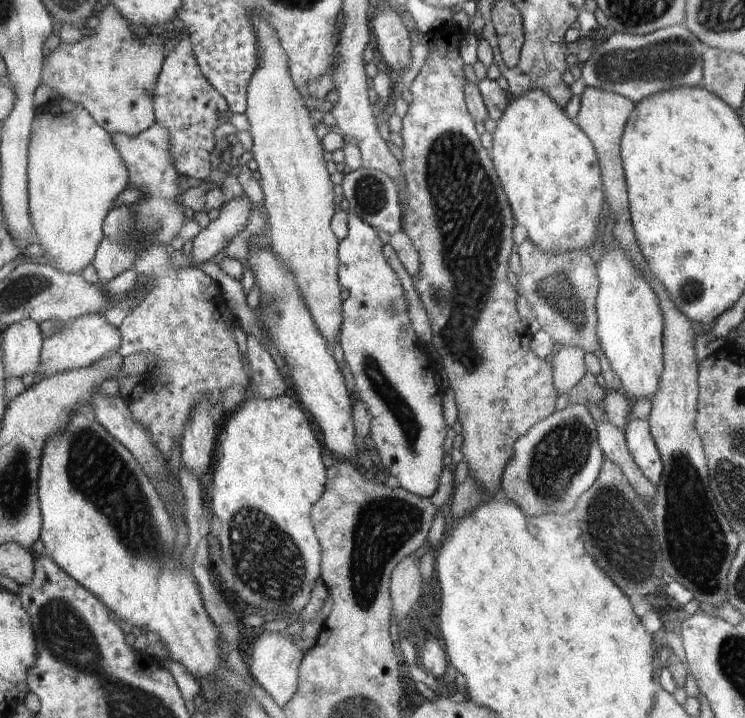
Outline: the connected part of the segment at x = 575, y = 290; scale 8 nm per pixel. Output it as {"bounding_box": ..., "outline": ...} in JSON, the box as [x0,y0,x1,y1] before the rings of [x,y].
{"bounding_box":[516,238,602,354],"outline":[[[528,238],[518,246],[521,272],[516,275],[521,296],[530,304],[542,331],[548,333],[557,344],[575,347],[585,354],[602,352],[597,336],[597,313],[595,308],[599,279],[594,262],[588,251],[567,251],[550,256],[541,252]]]}

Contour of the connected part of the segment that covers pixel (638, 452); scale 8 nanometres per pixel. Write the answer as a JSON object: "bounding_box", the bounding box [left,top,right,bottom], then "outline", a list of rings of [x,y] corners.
{"bounding_box":[624,418,663,485],"outline":[[[631,418],[624,432],[632,459],[644,477],[652,485],[658,485],[663,474],[663,461],[651,436],[649,420]]]}

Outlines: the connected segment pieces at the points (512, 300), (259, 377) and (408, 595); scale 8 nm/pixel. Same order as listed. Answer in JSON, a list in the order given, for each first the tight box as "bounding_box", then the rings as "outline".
[{"bounding_box":[399,26,559,496],"outline":[[[444,26],[442,29],[430,34],[432,41],[430,42],[430,55],[426,60],[421,72],[414,78],[410,84],[410,92],[412,93],[412,103],[409,104],[408,113],[403,118],[404,128],[402,128],[402,138],[404,139],[404,147],[402,148],[402,160],[399,161],[400,171],[403,175],[405,189],[403,190],[403,203],[401,204],[401,231],[408,236],[411,244],[415,247],[419,257],[420,267],[419,276],[413,280],[414,288],[418,292],[418,296],[428,313],[430,325],[432,325],[432,348],[435,350],[438,359],[441,359],[438,368],[441,372],[448,376],[449,388],[454,392],[456,407],[458,410],[458,421],[463,427],[464,445],[461,452],[464,455],[464,461],[468,463],[469,473],[479,482],[483,491],[487,496],[494,496],[498,484],[501,482],[503,471],[507,466],[508,460],[512,457],[513,447],[516,440],[520,439],[530,428],[548,418],[556,411],[556,402],[559,393],[554,385],[553,366],[548,360],[540,358],[531,348],[533,334],[522,324],[520,314],[518,313],[517,291],[508,282],[509,259],[512,248],[515,245],[513,241],[513,228],[516,225],[510,204],[506,199],[506,194],[499,182],[495,167],[493,166],[489,153],[481,145],[480,136],[475,128],[475,121],[468,113],[465,97],[464,84],[466,76],[463,71],[465,63],[459,56],[459,44],[462,38],[462,32],[452,26]]]},{"bounding_box":[248,335,286,399],"outline":[[[248,335],[248,361],[252,372],[249,380],[264,399],[272,399],[284,395],[286,384],[269,349],[256,340],[254,335]]]},{"bounding_box":[389,555,422,624],"outline":[[[414,555],[404,558],[392,572],[389,587],[391,618],[400,624],[413,612],[413,607],[421,598],[422,578],[419,572],[419,559]]]}]

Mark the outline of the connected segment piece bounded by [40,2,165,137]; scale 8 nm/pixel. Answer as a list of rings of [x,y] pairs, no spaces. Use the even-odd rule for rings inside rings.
[[[109,2],[102,7],[98,16],[110,12],[108,28],[76,43],[61,42],[48,58],[44,57],[41,84],[52,88],[59,98],[79,103],[105,132],[136,137],[155,124],[151,91],[162,71],[164,52],[146,46],[147,32],[138,31],[115,5]]]

